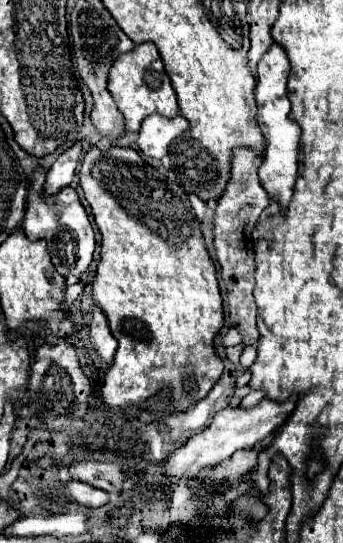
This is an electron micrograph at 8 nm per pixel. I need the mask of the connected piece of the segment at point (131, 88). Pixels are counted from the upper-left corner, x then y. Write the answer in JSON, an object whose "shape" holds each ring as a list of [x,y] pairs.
{"shape":[[[145,42],[135,46],[131,52],[119,56],[109,72],[109,92],[117,102],[117,108],[125,116],[125,124],[129,132],[139,132],[139,124],[149,114],[163,114],[167,118],[179,114],[177,94],[169,82],[169,76],[163,68],[161,56],[153,42]]]}

